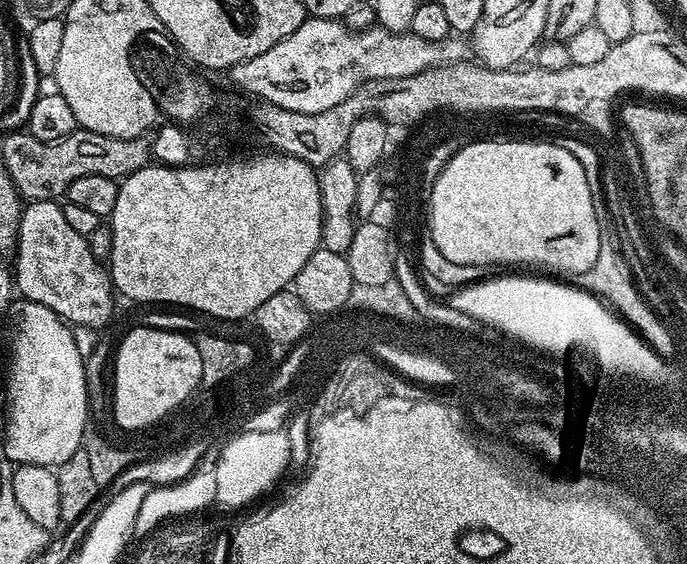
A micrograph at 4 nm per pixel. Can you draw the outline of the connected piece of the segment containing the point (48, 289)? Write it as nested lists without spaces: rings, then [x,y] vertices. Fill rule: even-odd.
[[[33,200],[24,204],[24,213],[18,226],[18,238],[14,249],[14,288],[23,299],[38,302],[69,325],[81,324],[84,328],[100,328],[112,316],[114,289],[109,269],[94,254],[88,245],[88,238],[78,234],[66,222],[61,205],[54,200]]]

